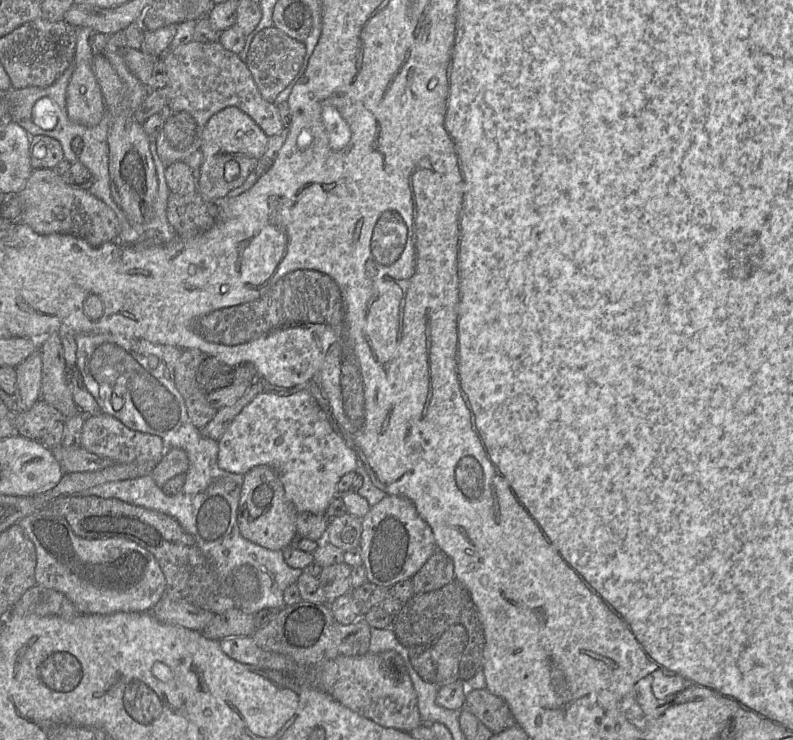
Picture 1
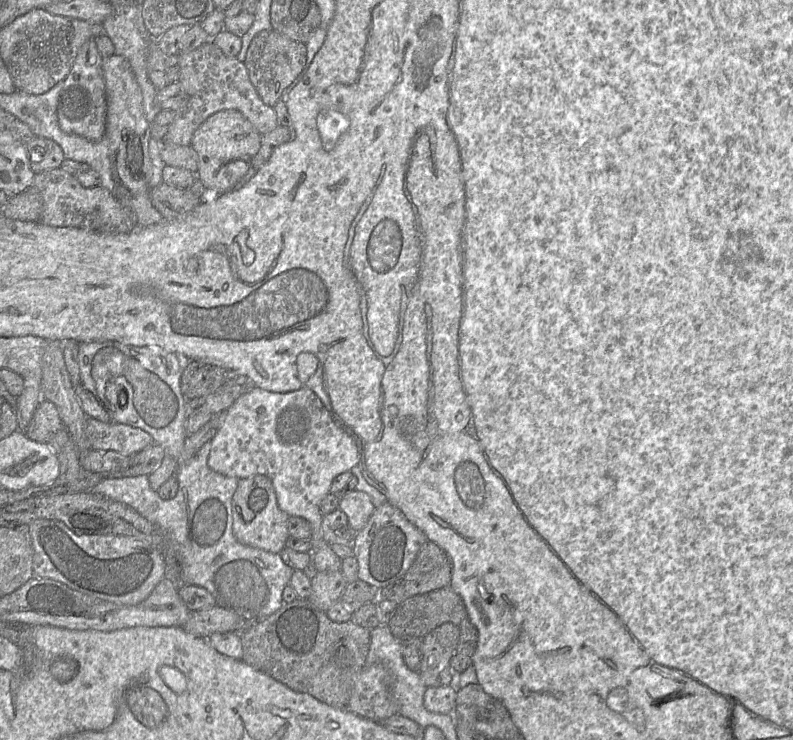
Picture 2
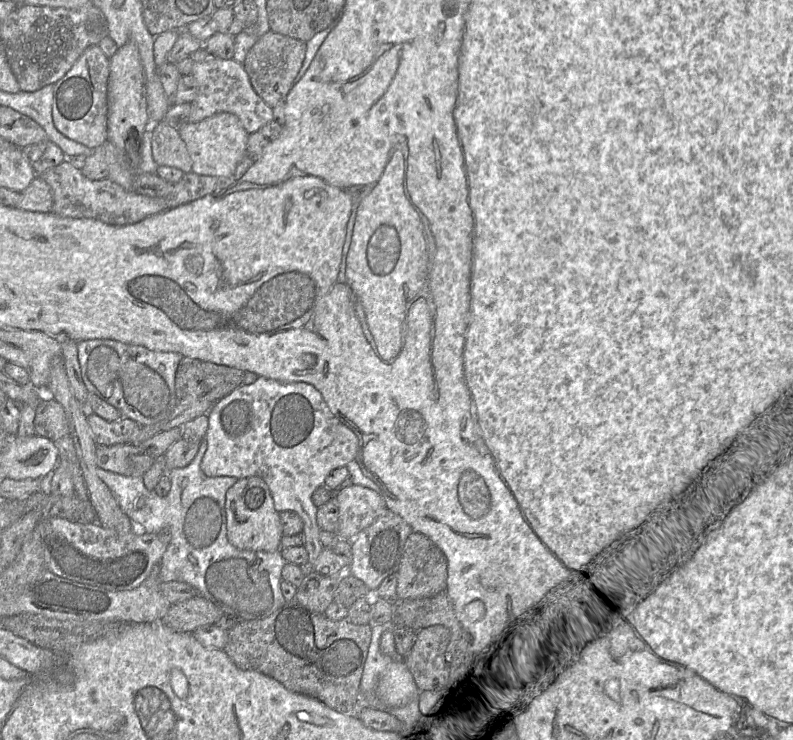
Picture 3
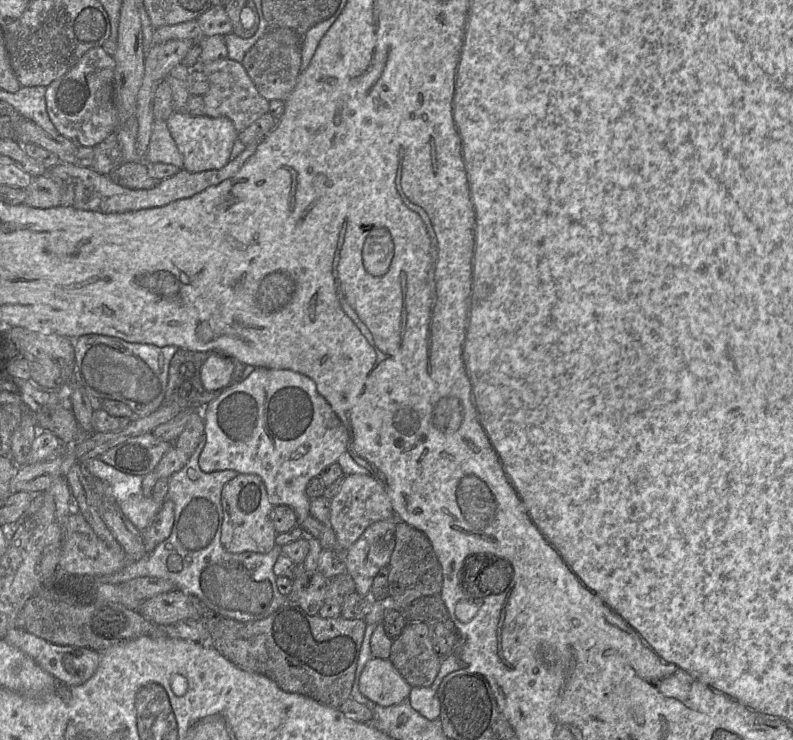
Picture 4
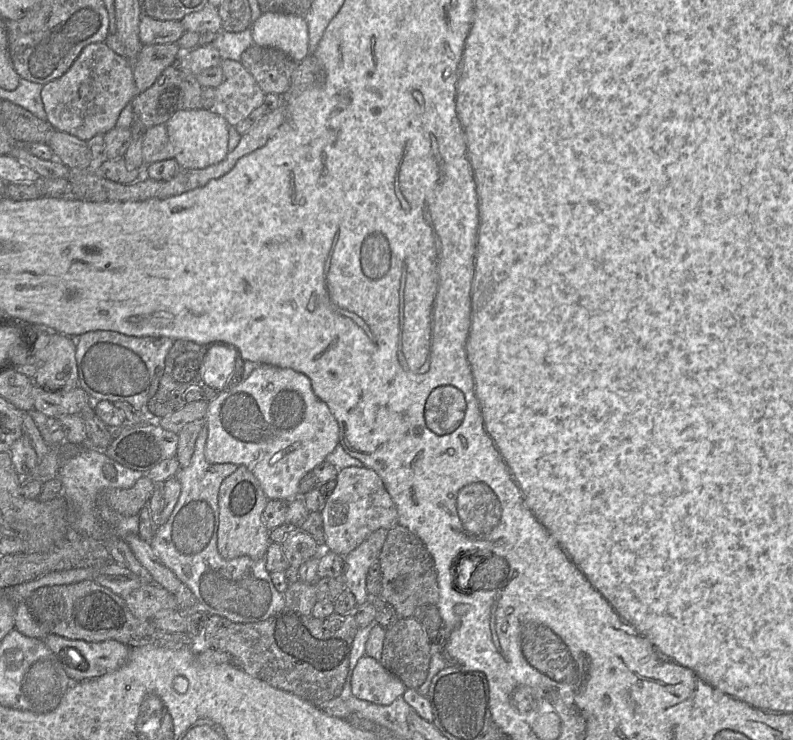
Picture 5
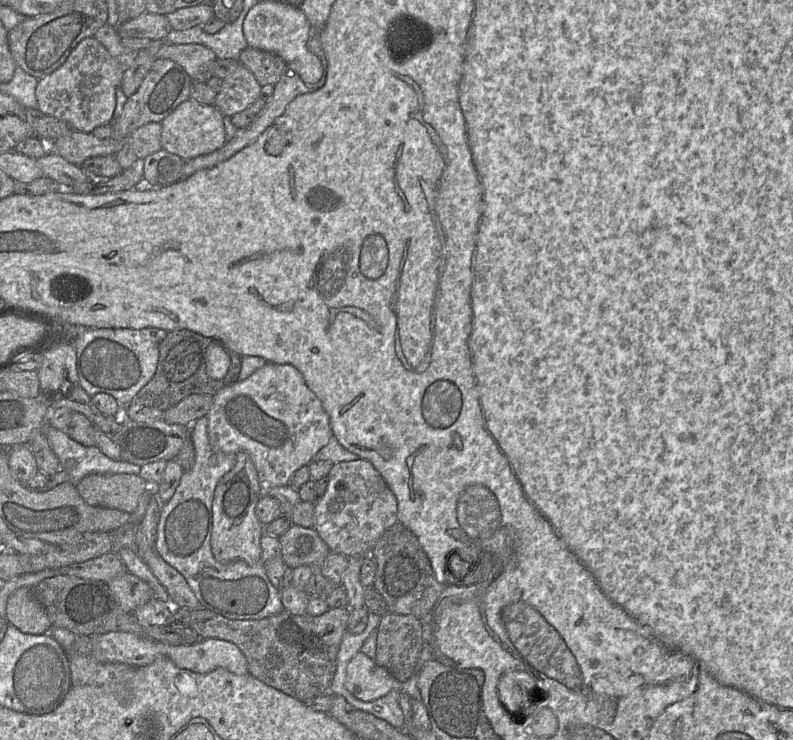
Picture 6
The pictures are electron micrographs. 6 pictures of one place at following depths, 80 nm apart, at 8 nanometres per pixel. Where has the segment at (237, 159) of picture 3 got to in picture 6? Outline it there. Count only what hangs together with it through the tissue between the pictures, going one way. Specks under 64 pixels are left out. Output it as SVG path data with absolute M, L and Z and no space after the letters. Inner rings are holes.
M193 99L185 100L161 121L162 148L185 161L221 148L226 143L223 117L214 105L201 104Z

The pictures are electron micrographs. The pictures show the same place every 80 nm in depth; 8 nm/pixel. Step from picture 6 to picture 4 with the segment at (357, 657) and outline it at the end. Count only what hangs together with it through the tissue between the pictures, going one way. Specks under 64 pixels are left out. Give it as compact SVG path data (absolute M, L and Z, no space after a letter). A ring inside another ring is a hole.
M374 657L359 677L360 692L380 706L399 704L409 696L411 688L389 659Z

